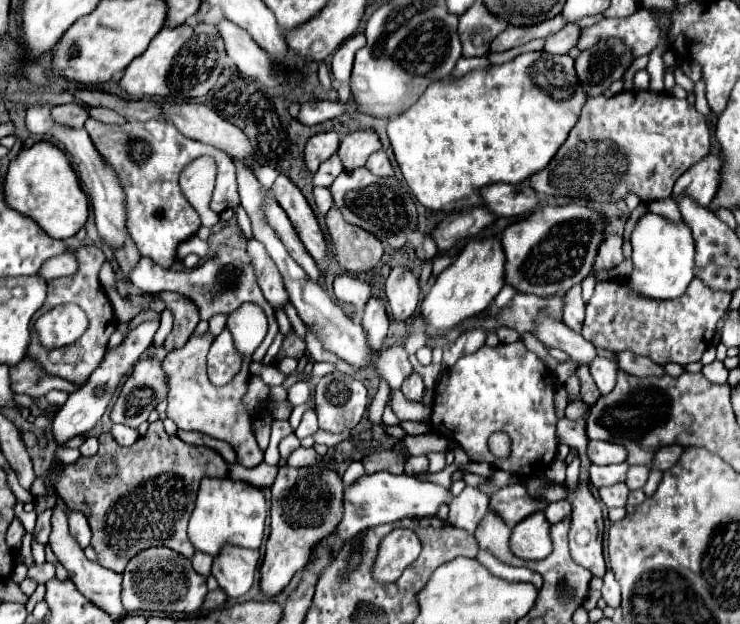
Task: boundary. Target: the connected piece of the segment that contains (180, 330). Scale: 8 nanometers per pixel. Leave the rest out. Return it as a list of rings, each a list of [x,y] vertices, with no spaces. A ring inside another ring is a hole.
[[[160,293],[160,297],[164,299],[166,309],[170,309],[174,315],[174,327],[164,341],[164,349],[174,351],[190,339],[194,327],[198,325],[198,309],[194,309],[194,303],[178,293]]]

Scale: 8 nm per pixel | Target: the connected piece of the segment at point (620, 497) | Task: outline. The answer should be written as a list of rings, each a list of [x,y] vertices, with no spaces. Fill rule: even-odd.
[[[616,483],[616,485],[608,485],[608,487],[600,487],[598,493],[606,507],[624,507],[626,497],[628,497],[628,487],[624,483]]]

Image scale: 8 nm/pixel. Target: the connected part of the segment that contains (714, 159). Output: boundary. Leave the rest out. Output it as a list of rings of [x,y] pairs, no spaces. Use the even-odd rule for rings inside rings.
[[[708,153],[704,159],[694,163],[674,185],[674,199],[678,193],[690,193],[700,205],[708,207],[720,189],[722,179],[722,157]]]

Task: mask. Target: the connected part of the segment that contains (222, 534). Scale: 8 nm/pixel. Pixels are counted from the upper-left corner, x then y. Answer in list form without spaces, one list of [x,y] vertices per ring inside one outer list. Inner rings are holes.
[[[206,479],[200,483],[196,509],[188,523],[188,539],[196,551],[216,557],[224,545],[258,549],[264,539],[266,499],[262,489],[232,479]]]

